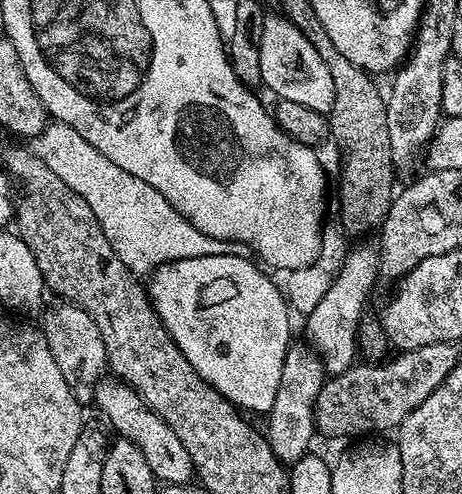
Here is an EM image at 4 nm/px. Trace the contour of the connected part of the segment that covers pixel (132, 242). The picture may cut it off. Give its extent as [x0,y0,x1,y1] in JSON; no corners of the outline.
[32,122,248,278]

